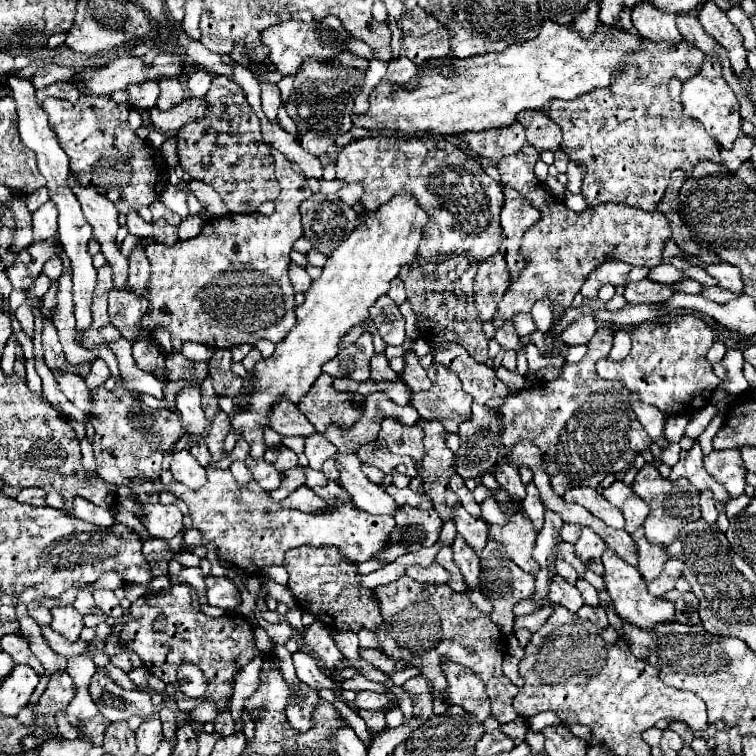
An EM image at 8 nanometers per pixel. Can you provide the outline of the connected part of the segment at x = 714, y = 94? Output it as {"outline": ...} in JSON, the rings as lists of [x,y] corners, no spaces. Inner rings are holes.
{"outline":[[[705,56],[703,60],[703,68],[697,76],[689,78],[683,82],[683,92],[681,92],[681,100],[683,100],[683,110],[689,118],[695,118],[699,122],[703,122],[705,130],[709,134],[713,134],[719,144],[727,150],[731,150],[739,130],[741,130],[741,116],[739,116],[739,100],[733,94],[733,90],[729,88],[729,84],[725,82],[723,74],[721,74],[721,62],[717,56]]]}

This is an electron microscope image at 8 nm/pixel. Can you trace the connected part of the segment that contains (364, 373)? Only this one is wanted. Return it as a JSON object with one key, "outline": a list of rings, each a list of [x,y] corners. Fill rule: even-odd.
{"outline":[[[365,332],[355,344],[345,348],[331,362],[325,362],[323,372],[331,374],[333,378],[353,378],[361,382],[369,378],[371,356],[373,356],[373,336]]]}

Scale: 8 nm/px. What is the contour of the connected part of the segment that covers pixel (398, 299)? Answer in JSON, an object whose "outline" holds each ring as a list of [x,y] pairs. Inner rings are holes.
{"outline":[[[395,278],[395,280],[391,282],[391,288],[389,288],[387,296],[389,296],[397,306],[401,306],[401,304],[407,300],[405,288],[403,288],[403,280],[401,280],[401,278]]]}

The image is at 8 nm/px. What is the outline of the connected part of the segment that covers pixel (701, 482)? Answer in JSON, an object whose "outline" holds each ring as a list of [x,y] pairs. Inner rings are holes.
{"outline":[[[697,441],[687,452],[687,456],[679,460],[671,470],[669,480],[679,480],[679,478],[687,478],[697,490],[711,488],[717,502],[723,502],[723,504],[729,502],[727,490],[723,490],[723,486],[719,486],[719,482],[715,482],[715,478],[711,478],[711,474],[707,474],[707,470],[703,468],[703,453]]]}

